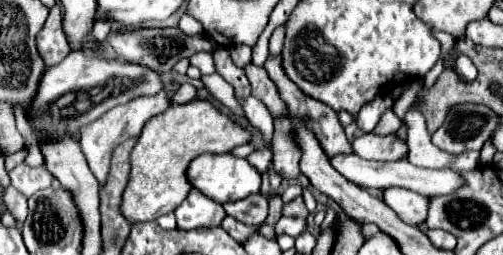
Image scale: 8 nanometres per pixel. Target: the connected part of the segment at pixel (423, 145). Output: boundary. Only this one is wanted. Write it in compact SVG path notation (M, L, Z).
M409 108L405 114L407 126L407 146L409 162L419 168L457 168L471 170L479 164L479 152L463 152L459 156L447 154L441 148L435 148L425 126L425 118L417 108Z

